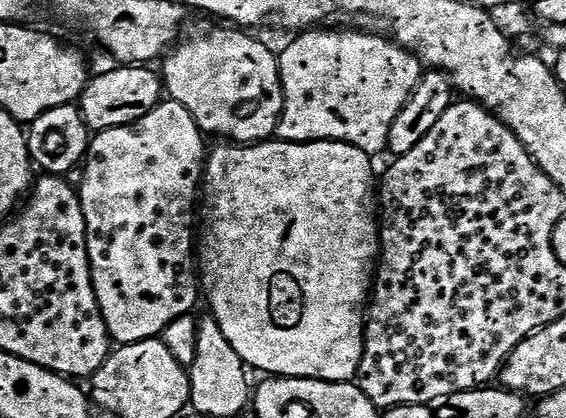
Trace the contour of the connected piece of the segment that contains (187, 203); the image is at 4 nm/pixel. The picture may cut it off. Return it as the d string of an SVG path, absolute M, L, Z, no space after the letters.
M163 101L147 117L126 127L112 127L106 131L98 131L92 136L89 154L83 160L85 176L79 182L81 208L85 214L85 240L89 250L89 268L93 271L93 288L97 298L97 310L101 312L103 321L109 330L109 338L114 344L124 345L158 338L179 317L190 314L199 299L199 267L195 262L195 231L193 235L193 206L199 203L199 188L202 186L207 170L206 136L201 126L183 109L183 105L172 101Z

